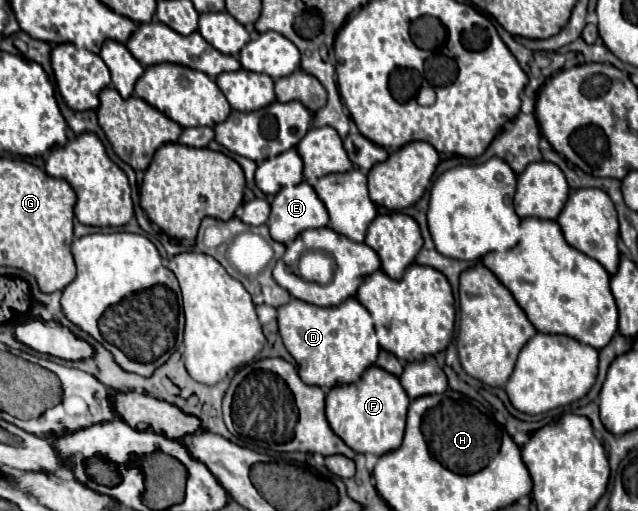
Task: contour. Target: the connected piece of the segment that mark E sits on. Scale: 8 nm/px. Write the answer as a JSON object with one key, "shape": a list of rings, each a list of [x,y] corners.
{"shape":[[[308,182],[282,188],[272,200],[272,214],[268,218],[270,236],[276,242],[290,242],[308,228],[322,228],[328,224],[324,202]]]}

